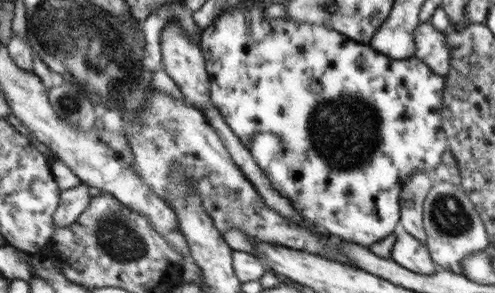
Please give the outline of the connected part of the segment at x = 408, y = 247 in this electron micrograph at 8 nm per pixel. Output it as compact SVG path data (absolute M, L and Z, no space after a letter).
M408 233L397 237L391 258L414 273L432 275L436 271L437 264L431 258L427 245Z

